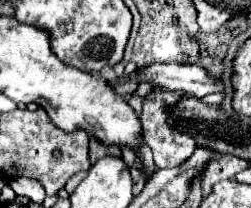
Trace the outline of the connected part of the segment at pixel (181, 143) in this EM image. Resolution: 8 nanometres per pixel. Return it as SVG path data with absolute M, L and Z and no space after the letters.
M151 90L151 94L143 102L143 138L147 140L149 148L153 150L155 166L157 168L173 168L183 164L193 150L197 148L195 140L187 134L175 131L165 122L165 106L175 104L183 92L165 92L165 90Z

